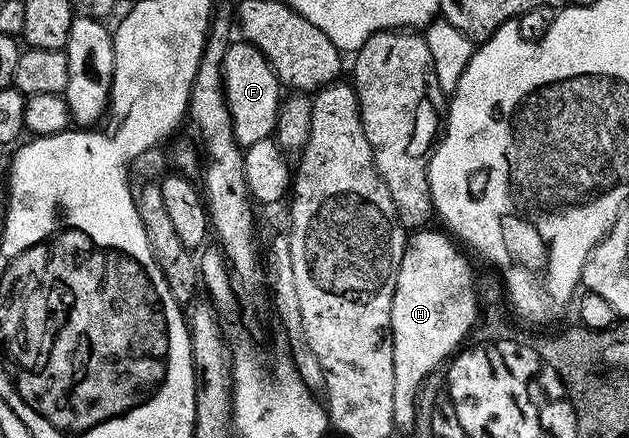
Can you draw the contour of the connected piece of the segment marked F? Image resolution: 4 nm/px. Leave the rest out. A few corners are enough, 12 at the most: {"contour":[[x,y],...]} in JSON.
{"contour":[[231,40],[222,64],[238,144],[271,136],[280,82],[265,55]]}

